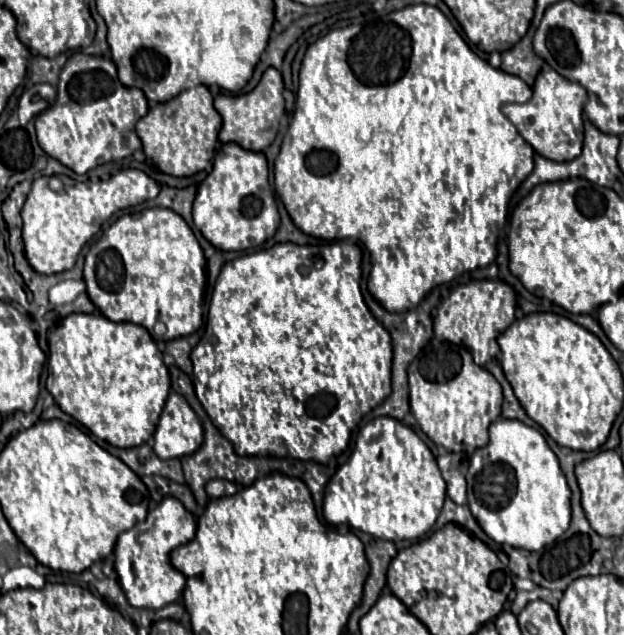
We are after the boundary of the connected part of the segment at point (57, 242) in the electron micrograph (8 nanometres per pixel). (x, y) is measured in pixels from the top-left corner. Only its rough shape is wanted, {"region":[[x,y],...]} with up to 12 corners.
{"region":[[140,169],[54,193],[32,183],[22,207],[26,259],[72,269],[116,211],[154,199]]}

